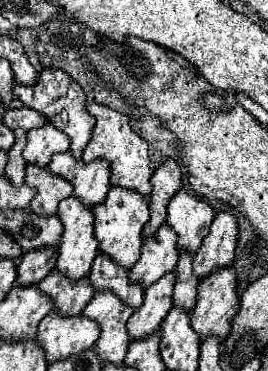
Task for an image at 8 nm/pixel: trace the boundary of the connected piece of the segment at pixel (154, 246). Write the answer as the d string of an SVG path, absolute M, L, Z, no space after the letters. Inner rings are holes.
M161 224L159 232L143 242L141 258L129 270L129 278L133 282L149 286L163 274L175 270L177 260L179 260L177 234L167 224Z

